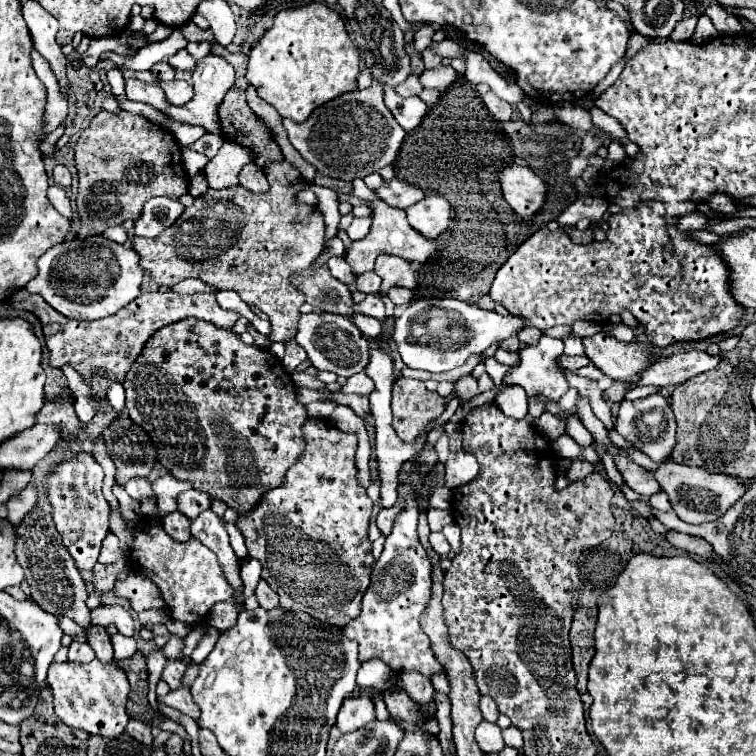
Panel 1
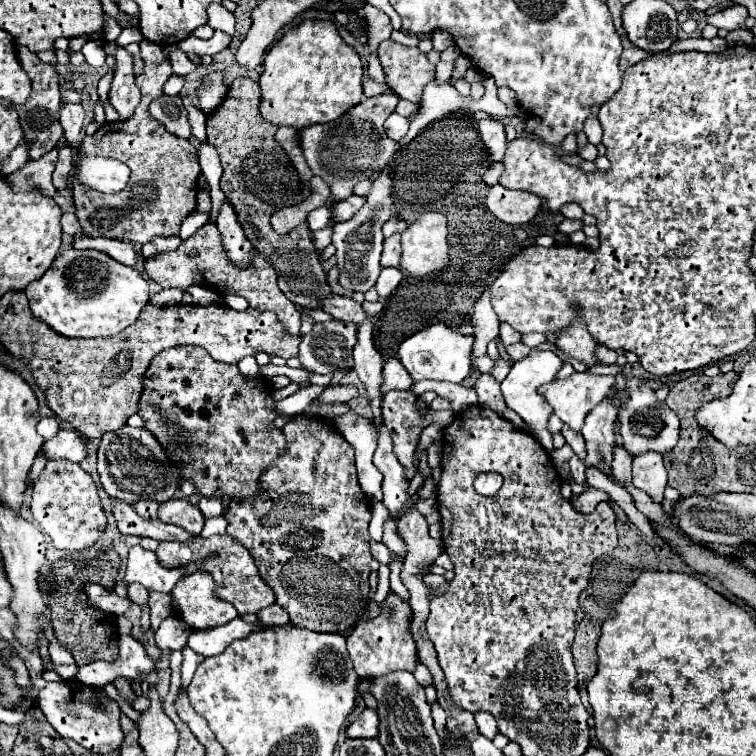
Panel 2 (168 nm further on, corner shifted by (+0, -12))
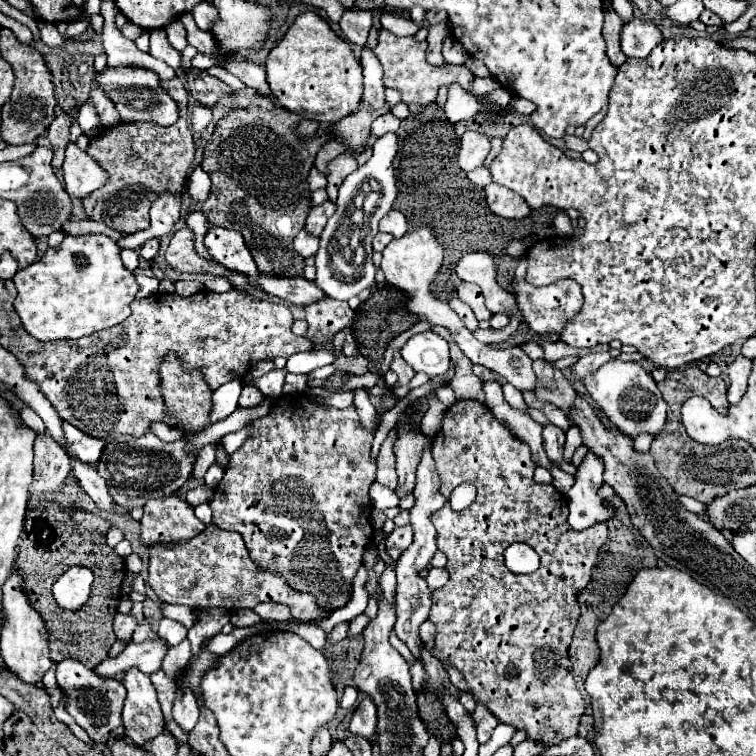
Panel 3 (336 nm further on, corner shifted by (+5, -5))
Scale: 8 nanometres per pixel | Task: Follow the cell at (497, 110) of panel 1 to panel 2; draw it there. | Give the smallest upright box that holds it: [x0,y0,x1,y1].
[478,116,508,162]

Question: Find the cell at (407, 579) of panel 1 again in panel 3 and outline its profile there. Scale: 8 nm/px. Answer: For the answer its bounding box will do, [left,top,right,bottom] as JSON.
[353,389,377,429]

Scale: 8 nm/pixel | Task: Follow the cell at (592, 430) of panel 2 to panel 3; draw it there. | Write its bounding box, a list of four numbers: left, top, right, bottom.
[567,451,615,531]

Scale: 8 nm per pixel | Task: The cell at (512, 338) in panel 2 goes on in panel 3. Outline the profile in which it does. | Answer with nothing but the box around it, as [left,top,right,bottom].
[455,281,491,321]

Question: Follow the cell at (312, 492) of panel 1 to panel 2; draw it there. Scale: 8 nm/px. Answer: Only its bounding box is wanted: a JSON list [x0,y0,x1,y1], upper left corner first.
[224,416,372,632]

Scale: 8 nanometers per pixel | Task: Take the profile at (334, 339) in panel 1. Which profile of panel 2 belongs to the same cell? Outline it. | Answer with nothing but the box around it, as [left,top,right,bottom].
[298,322,356,374]

